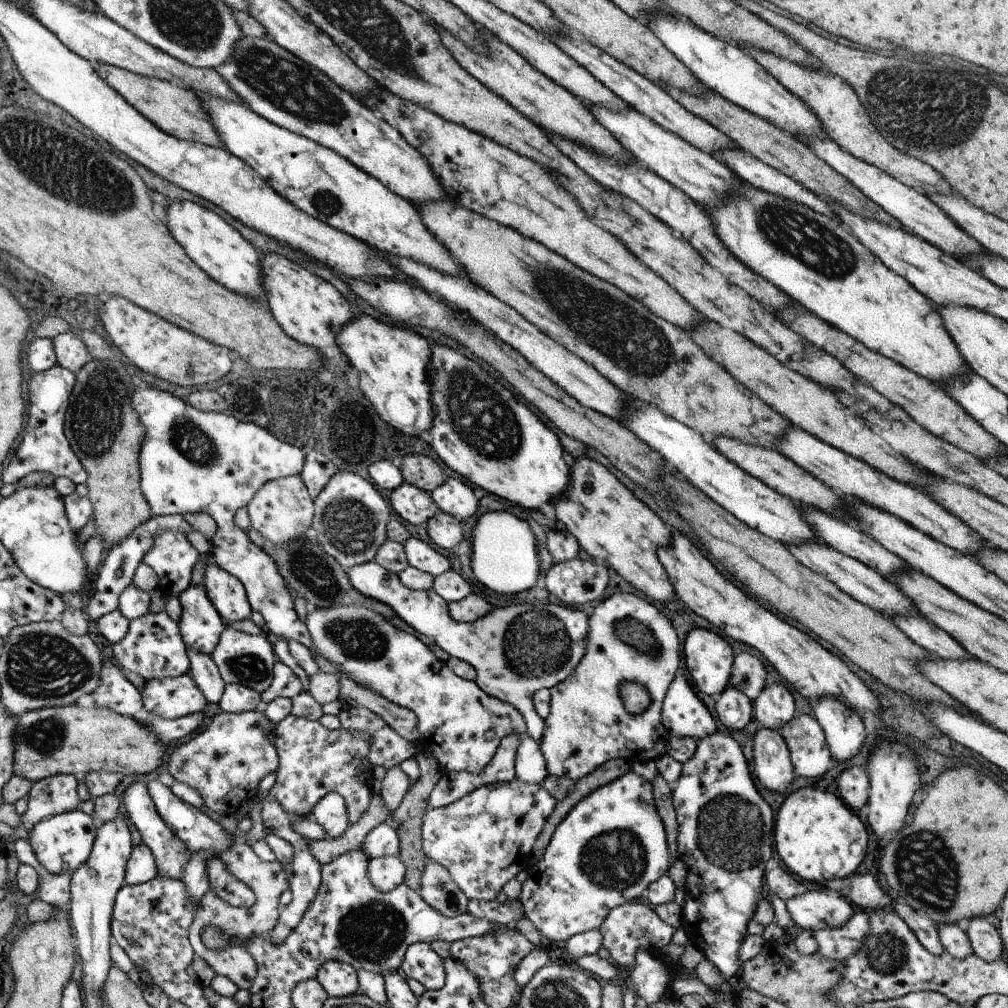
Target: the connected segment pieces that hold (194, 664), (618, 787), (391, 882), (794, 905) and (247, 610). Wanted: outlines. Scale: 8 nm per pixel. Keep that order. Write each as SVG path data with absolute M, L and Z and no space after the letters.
M187 648L187 651L191 659L191 670L188 673L202 689L208 702L219 703L223 698L226 684L223 676L220 676L219 667L215 660L212 660L210 654L198 652L194 648Z
M633 770L626 772L624 776L590 792L588 796L585 796L570 812L566 815L566 818L558 825L558 828L554 830L550 844L546 846L544 856L542 860L533 863L534 873L528 877L523 883L519 900L524 908L524 915L530 922L533 922L536 930L540 932L542 943L544 946L552 945L558 946L564 944L571 936L580 934L580 932L586 932L588 930L598 930L602 924L604 918L608 916L611 909L617 906L626 904L628 901L644 899L646 890L652 882L656 882L658 878L662 878L662 875L668 875L668 869L671 866L670 852L668 848L665 826L656 810L656 804L654 804L653 788L648 780L644 780L642 776L638 776Z
M383 856L369 860L367 872L380 892L390 892L393 888L404 883L406 866L398 856Z
M806 891L785 900L785 903L795 924L806 930L840 928L854 916L857 909L836 892Z
M214 557L206 558L204 562L206 568L202 584L226 624L250 619L253 610L242 582L216 564Z

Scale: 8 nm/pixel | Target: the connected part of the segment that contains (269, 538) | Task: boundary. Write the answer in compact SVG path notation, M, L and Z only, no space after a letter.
M292 475L267 483L246 507L251 527L260 532L267 544L284 546L294 538L311 534L311 524L315 518L315 502L300 475Z

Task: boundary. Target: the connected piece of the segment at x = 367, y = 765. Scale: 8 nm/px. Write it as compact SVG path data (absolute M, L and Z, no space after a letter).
M290 713L284 720L276 725L275 744L279 751L279 768L276 771L276 782L269 794L282 804L286 812L294 812L298 816L311 814L314 806L324 798L328 792L338 792L346 805L350 824L366 814L371 806L373 764L368 758L371 754L370 740L372 736L368 732L350 732L340 727L338 729L326 728L320 721L308 720L308 718L294 716Z

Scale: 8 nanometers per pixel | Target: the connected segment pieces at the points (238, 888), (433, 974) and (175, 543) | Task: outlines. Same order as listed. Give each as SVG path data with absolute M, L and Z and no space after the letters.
M218 856L208 860L208 882L210 890L214 890L222 900L228 901L233 907L252 907L257 902L255 891L247 884L244 884L239 877L236 877L230 869L225 868L227 864Z
M417 942L408 947L399 971L406 978L418 980L426 989L440 990L446 980L444 959L425 942Z
M164 530L160 536L154 536L154 544L143 558L144 563L156 569L160 588L176 598L187 590L188 576L192 576L201 558L184 536L186 533L180 530Z

